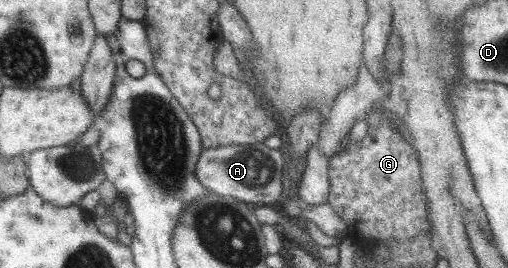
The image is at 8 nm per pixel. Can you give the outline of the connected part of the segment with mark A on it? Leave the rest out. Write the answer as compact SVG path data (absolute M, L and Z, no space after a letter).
M261 142L254 144L222 145L214 148L202 148L195 164L195 177L203 188L220 197L231 197L250 206L271 205L281 197L285 161L278 149L270 149Z

